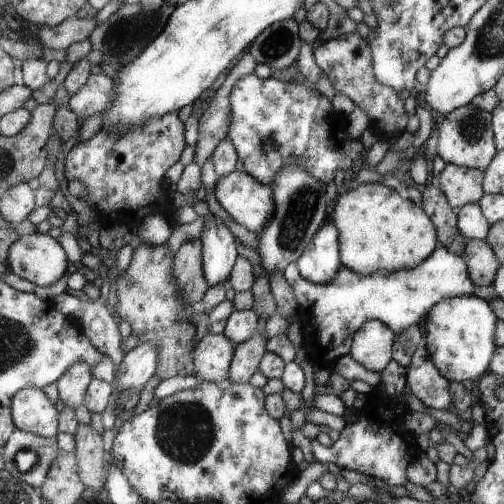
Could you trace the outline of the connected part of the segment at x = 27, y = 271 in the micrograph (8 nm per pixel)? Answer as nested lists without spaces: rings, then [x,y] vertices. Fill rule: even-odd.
[[[36,231],[15,242],[9,266],[20,278],[36,286],[50,286],[66,274],[68,258],[54,236]]]

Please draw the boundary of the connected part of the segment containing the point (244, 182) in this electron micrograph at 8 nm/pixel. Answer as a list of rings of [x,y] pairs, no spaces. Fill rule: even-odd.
[[[232,171],[229,175],[219,177],[215,184],[214,196],[238,224],[256,234],[260,234],[275,214],[275,199],[271,186],[261,183],[246,172]]]

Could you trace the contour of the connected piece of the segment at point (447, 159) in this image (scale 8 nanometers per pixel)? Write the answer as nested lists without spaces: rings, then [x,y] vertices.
[[[472,103],[448,113],[439,124],[439,131],[436,154],[445,163],[486,172],[488,165],[498,154],[494,126],[492,126],[492,114],[475,107]]]

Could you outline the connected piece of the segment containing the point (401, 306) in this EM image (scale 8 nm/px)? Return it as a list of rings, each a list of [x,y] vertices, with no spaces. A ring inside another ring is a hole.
[[[442,246],[436,248],[435,252],[426,261],[411,269],[377,270],[369,275],[361,275],[348,267],[342,266],[342,269],[330,282],[320,284],[305,279],[299,273],[296,263],[292,263],[284,270],[283,277],[291,285],[300,308],[300,314],[303,316],[302,346],[315,364],[324,365],[328,368],[331,368],[341,356],[350,354],[354,334],[366,321],[377,320],[383,322],[398,335],[399,332],[408,328],[408,326],[412,326],[412,324],[420,326],[424,320],[426,322],[430,318],[432,310],[440,301],[455,296],[472,295],[475,287],[470,279],[466,260],[460,255],[452,254]]]

